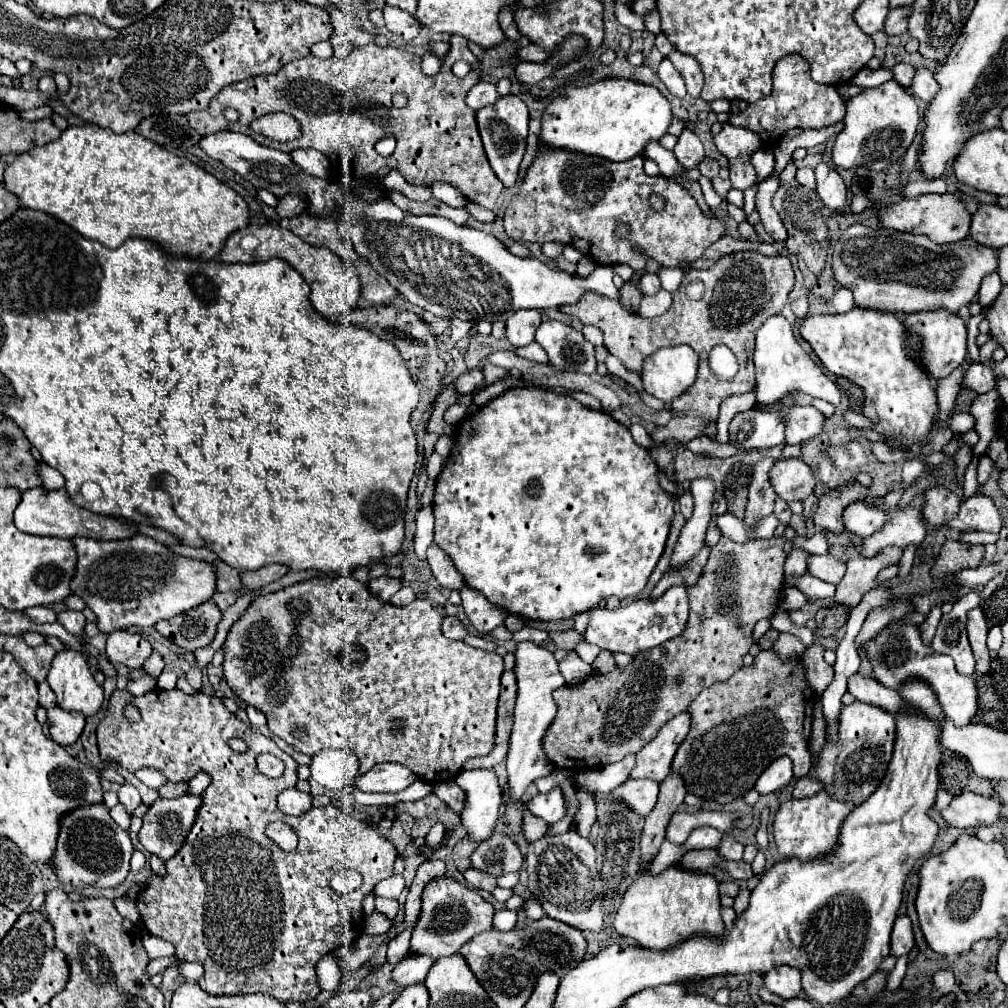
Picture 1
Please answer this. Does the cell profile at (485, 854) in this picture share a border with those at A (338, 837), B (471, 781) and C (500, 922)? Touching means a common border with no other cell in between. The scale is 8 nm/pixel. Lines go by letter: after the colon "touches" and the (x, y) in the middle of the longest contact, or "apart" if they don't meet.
A: apart
B: touches (487, 838)
C: apart

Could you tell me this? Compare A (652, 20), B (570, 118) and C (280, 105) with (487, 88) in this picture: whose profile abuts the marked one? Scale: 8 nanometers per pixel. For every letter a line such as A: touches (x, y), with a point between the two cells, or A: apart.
A: apart
B: apart
C: touches (467, 94)

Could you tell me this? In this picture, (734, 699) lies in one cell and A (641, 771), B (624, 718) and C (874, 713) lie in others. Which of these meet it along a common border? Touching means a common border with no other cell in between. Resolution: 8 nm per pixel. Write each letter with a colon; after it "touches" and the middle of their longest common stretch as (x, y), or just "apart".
A: touches (682, 741)
B: touches (712, 685)
C: touches (810, 765)

